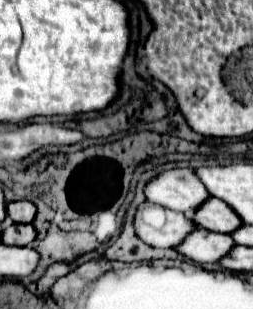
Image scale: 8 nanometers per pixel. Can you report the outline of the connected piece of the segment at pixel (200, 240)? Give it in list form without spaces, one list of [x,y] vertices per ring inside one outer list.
[[[199,229],[199,231],[193,231],[181,243],[181,247],[177,247],[177,251],[199,263],[217,263],[217,259],[225,257],[235,245],[237,243],[233,243],[231,235]]]

